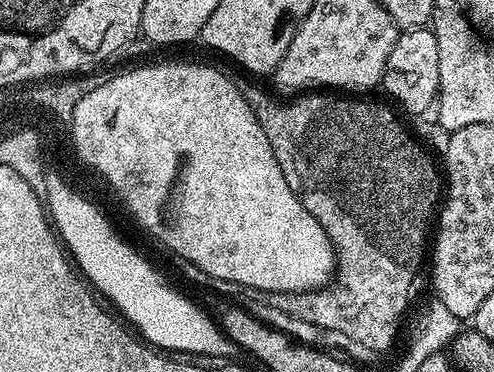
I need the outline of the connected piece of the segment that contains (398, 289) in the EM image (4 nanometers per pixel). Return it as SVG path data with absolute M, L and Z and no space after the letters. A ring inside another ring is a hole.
M254 84L245 85L244 91L276 154L276 162L280 162L280 170L284 170L288 186L292 186L304 210L328 234L336 261L336 282L317 292L280 292L272 303L288 314L296 314L296 318L304 318L304 322L312 322L312 326L340 330L342 336L356 338L356 342L376 354L388 351L398 336L414 275L421 264L423 267L428 252L432 221L444 192L439 165L434 165L417 138L398 121L399 113L389 103L366 100L370 98L345 100L342 94L302 94L290 98L287 104L278 104L276 97Z

